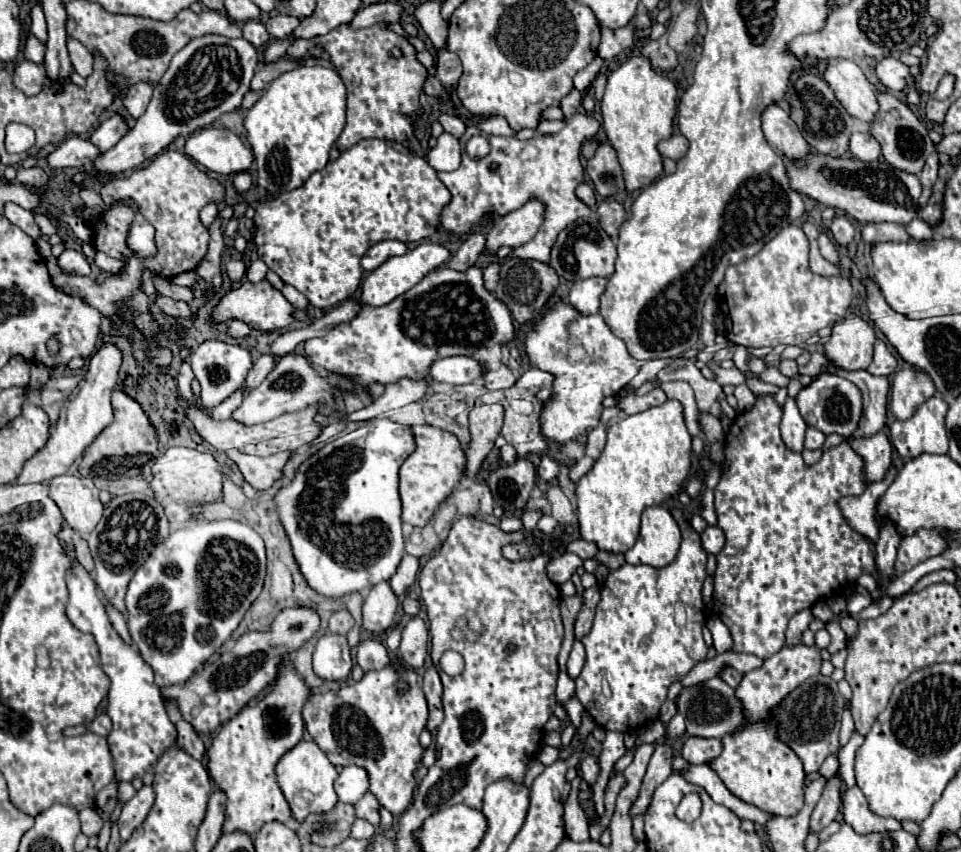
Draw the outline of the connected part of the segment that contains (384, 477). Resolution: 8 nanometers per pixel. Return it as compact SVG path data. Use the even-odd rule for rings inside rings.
M370 419L366 421L364 425L360 425L356 431L352 433L346 433L330 443L326 443L324 447L320 447L314 455L310 455L304 463L300 463L294 479L290 485L284 485L278 493L276 493L276 513L280 515L280 523L284 527L284 533L288 535L288 541L292 543L292 555L296 559L296 565L300 567L300 575L304 575L304 581L308 583L308 587L312 587L318 595L324 595L324 597L332 597L332 599L338 599L338 597L344 597L344 595L350 595L350 593L364 593L368 589L372 589L376 583L382 583L382 581L388 581L398 565L400 565L400 559L404 555L404 537L402 537L402 521L400 521L400 497L398 497L398 469L400 465L404 463L404 459L414 451L414 435L410 431L410 427L406 425L400 425L400 423L394 423L390 419ZM336 521L340 521L342 529L336 529Z

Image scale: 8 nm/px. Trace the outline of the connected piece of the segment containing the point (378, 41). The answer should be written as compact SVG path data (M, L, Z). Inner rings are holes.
M376 23L366 29L340 25L326 35L318 35L316 39L294 39L286 55L298 59L306 55L314 45L320 45L330 55L334 69L348 89L346 127L336 141L340 153L362 139L376 137L402 143L414 133L416 117L422 115L418 97L428 71L416 59L416 49L404 35L388 29L388 23ZM394 51L398 51L398 57L394 55Z

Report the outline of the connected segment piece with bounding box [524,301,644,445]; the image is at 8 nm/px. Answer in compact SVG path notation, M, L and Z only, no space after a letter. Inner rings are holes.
M566 301L554 303L542 315L542 319L528 329L524 345L526 345L526 355L528 355L530 363L534 367L538 367L540 371L554 375L552 397L542 405L542 411L540 411L540 433L552 445L566 445L570 441L576 441L576 437L586 433L586 429L596 427L600 423L602 399L606 395L618 395L618 391L630 383L630 379L638 373L638 369L644 363L644 361L636 361L628 355L626 345L618 337L614 337L614 333L606 327L606 323L600 315L580 315ZM562 309L572 309L572 321L566 325L564 333L562 333Z

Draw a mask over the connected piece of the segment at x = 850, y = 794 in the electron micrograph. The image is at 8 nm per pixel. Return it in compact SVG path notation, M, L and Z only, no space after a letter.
M858 785L846 787L846 791L842 793L842 815L844 815L844 821L860 835L902 829L896 819L886 819L870 811L868 801L864 799Z

